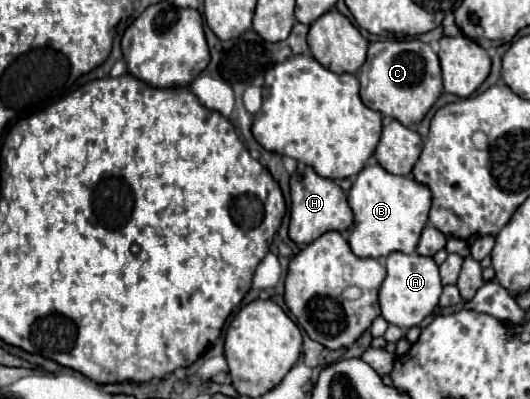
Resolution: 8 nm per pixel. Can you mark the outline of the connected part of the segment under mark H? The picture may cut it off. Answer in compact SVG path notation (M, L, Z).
M303 162L297 164L297 170L291 174L291 224L289 238L297 244L309 244L329 230L347 230L353 224L353 212L347 204L347 196L329 178L321 178L315 170Z

